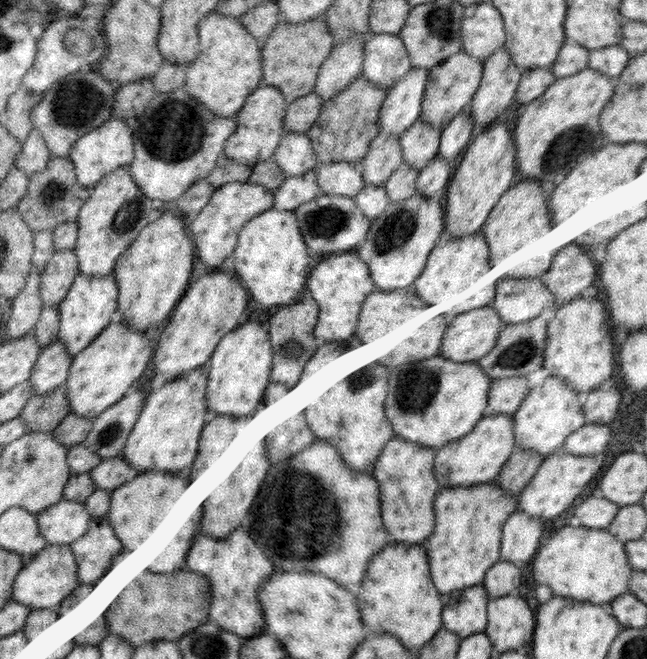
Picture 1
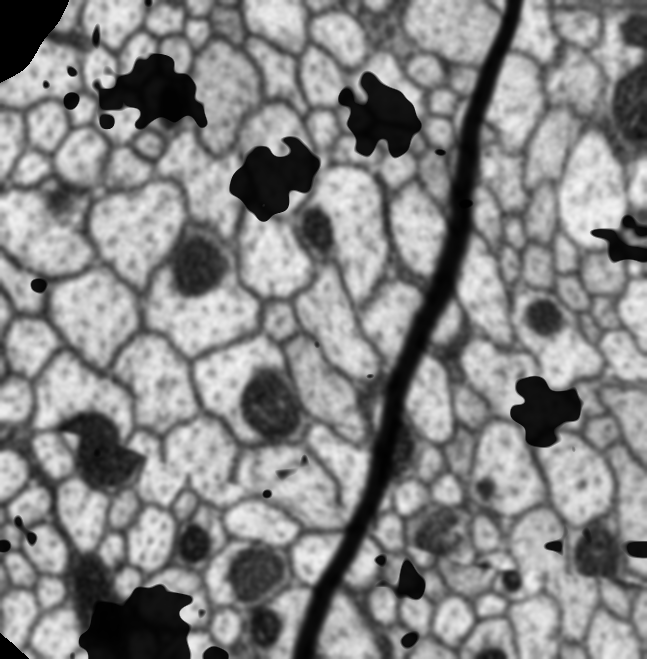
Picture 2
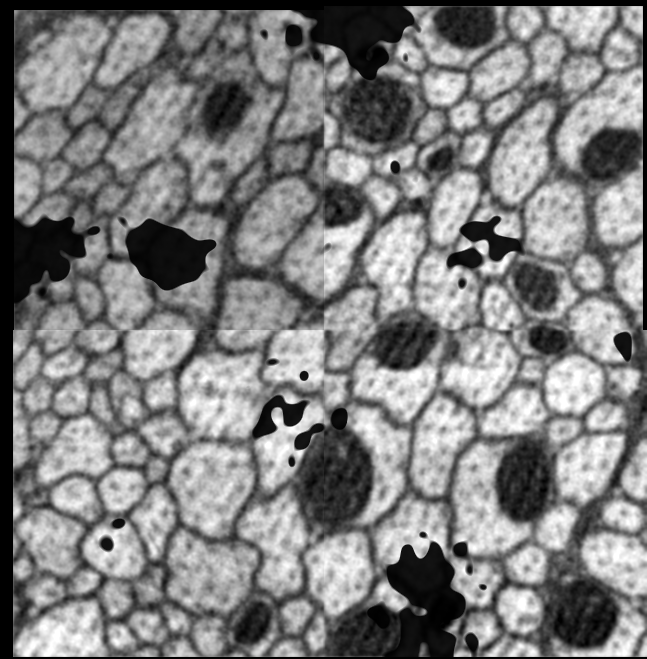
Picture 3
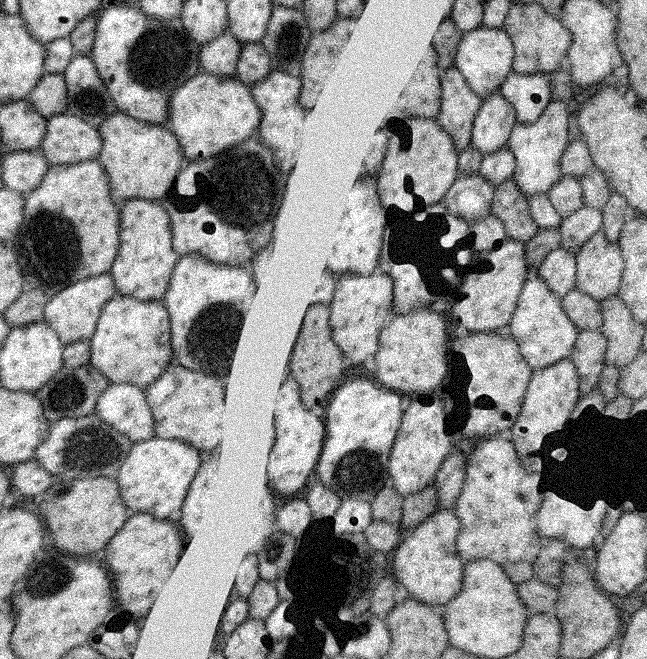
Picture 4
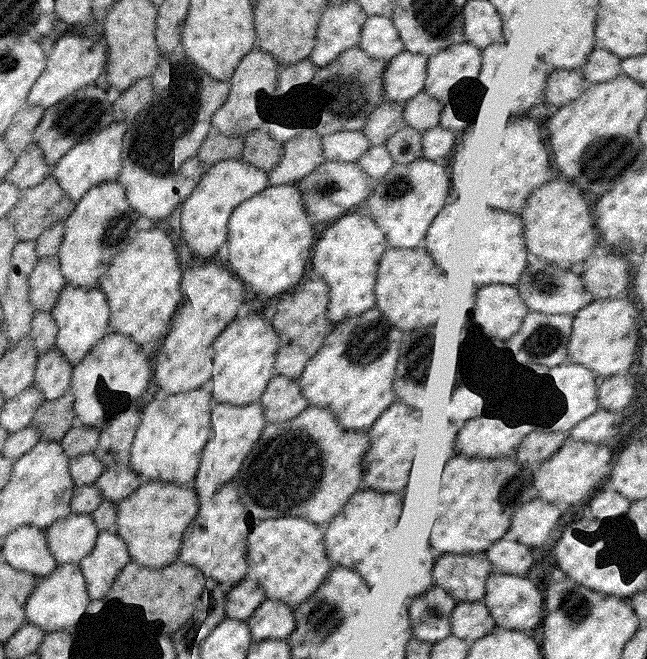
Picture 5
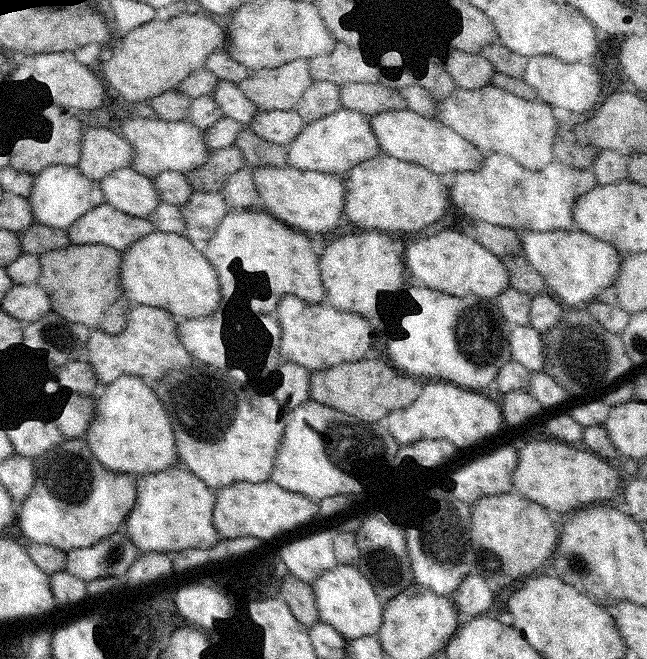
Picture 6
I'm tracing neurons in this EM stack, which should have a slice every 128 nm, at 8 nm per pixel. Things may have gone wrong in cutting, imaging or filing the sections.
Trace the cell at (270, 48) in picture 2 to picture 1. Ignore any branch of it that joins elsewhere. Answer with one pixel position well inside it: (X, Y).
(92, 552)

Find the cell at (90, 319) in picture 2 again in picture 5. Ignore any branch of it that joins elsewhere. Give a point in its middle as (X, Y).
(364, 538)

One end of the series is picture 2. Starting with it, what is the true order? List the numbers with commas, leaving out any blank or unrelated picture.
2, 6, 4, 3, 5, 1

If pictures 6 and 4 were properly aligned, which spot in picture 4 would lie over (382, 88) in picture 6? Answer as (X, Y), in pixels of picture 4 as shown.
(591, 380)

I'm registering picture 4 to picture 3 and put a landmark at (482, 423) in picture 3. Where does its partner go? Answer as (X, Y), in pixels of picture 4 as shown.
(114, 276)

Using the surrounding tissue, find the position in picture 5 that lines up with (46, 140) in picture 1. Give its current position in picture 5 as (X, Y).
(32, 160)

